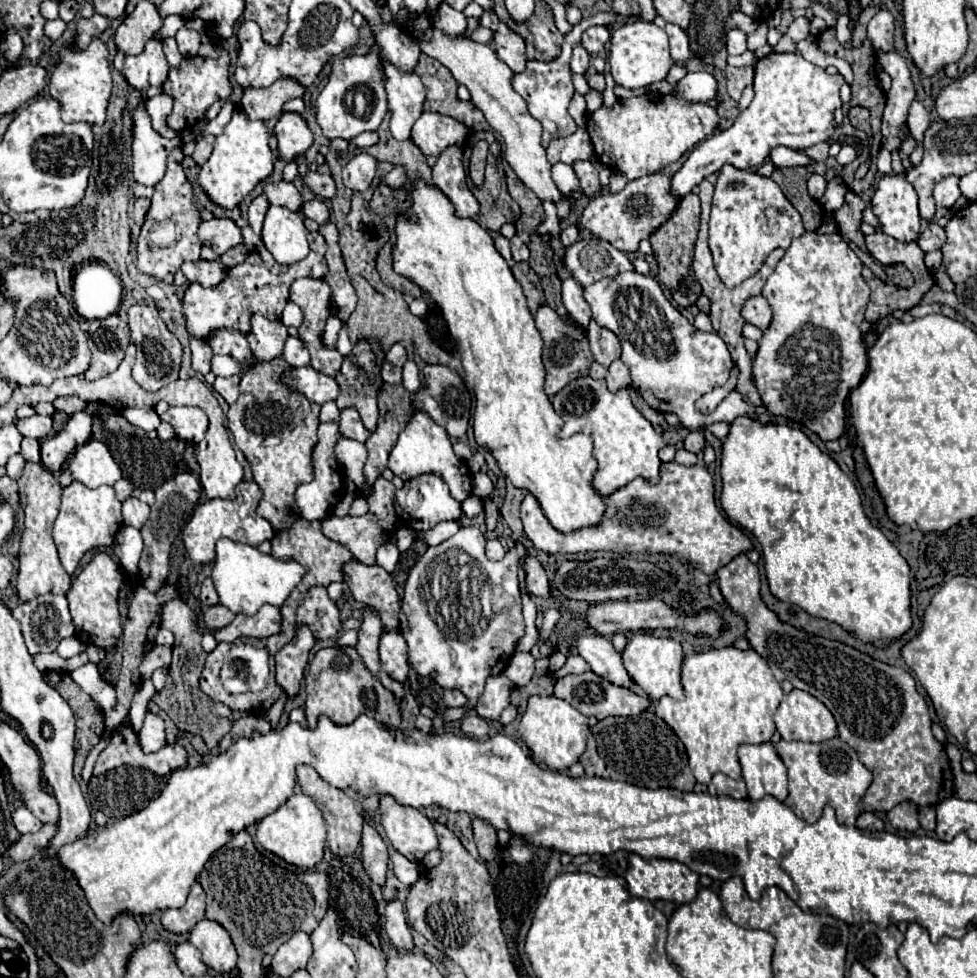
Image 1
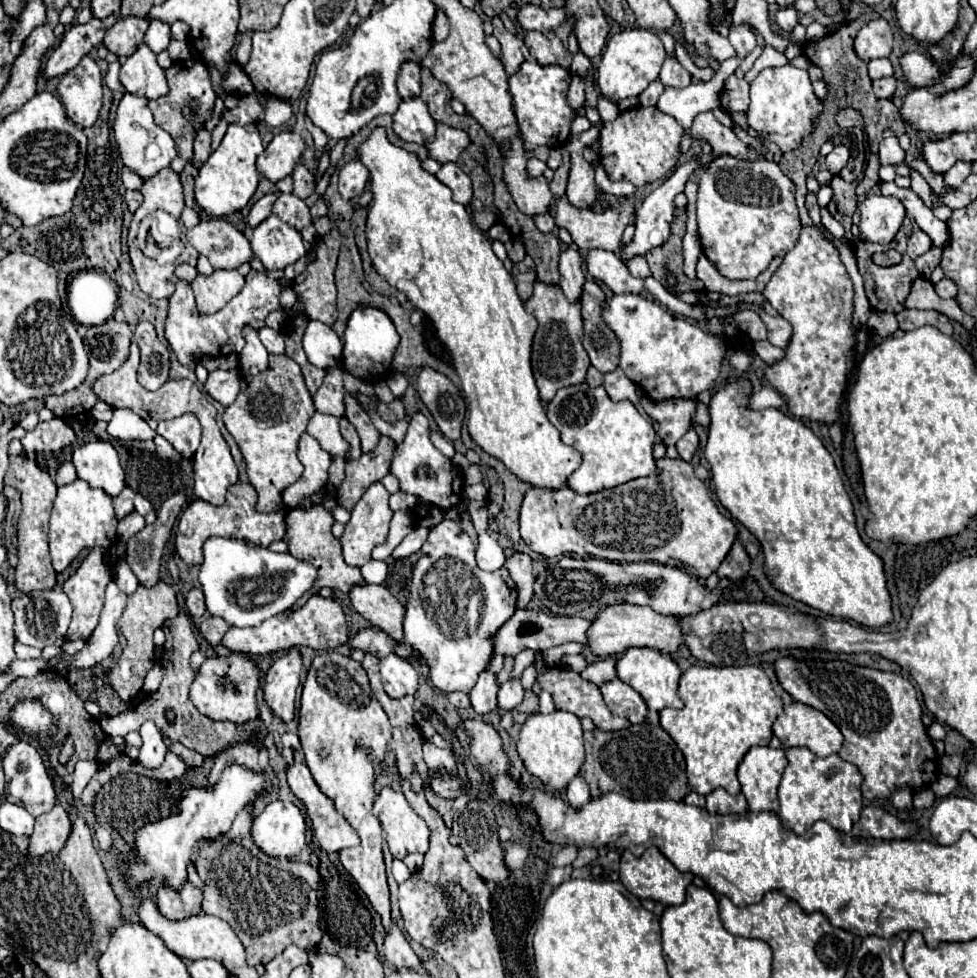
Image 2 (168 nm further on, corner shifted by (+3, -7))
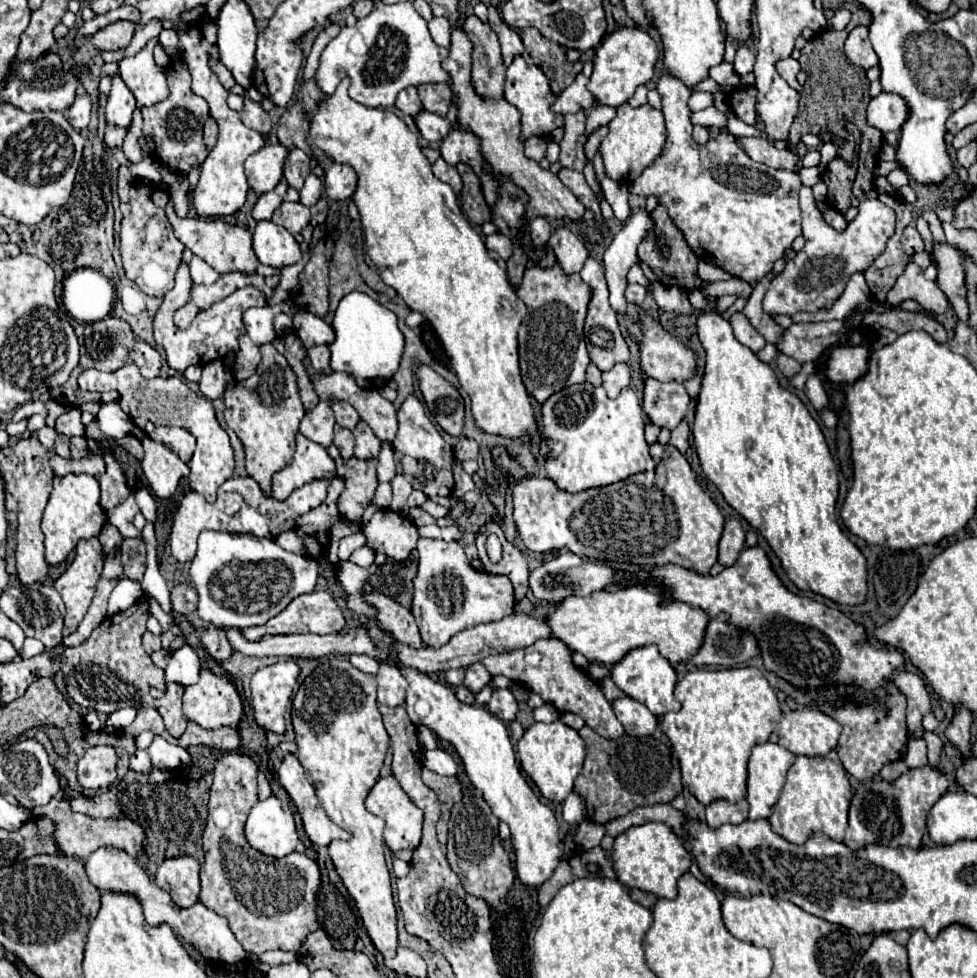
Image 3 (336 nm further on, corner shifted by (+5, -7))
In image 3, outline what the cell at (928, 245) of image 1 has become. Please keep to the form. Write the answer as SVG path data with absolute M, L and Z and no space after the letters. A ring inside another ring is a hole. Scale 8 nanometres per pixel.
M909 225L909 227L903 231L901 247L903 247L903 251L905 251L909 257L915 255L915 253L919 253L919 251L923 251L923 239L921 239L919 231L917 231L913 225Z

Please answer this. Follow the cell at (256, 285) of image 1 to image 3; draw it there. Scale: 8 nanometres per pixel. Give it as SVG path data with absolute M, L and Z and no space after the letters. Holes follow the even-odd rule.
M181 261L177 275L175 275L175 287L163 297L163 303L153 319L153 333L155 333L155 343L161 345L167 353L167 363L169 367L173 367L175 371L183 373L189 365L207 365L209 361L215 359L223 359L229 351L237 351L237 337L245 333L245 325L243 325L243 311L249 307L261 307L267 305L267 297L255 289L255 287L243 287L237 289L235 293L231 293L229 297L213 303L207 309L201 309L195 317L195 321L191 323L189 329L181 331L175 327L173 323L173 313L189 303L189 291L191 291L191 277L189 277L189 267L187 263Z

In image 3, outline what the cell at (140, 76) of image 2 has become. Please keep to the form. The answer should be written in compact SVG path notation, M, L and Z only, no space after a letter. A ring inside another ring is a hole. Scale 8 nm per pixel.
M153 43L137 55L125 57L119 65L119 75L135 95L139 107L149 107L169 97L165 71L153 61Z

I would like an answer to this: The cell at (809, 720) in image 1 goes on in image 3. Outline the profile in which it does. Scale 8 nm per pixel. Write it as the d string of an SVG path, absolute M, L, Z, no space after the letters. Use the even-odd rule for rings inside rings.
M819 709L785 711L779 721L779 745L795 755L827 755L837 747L841 725Z

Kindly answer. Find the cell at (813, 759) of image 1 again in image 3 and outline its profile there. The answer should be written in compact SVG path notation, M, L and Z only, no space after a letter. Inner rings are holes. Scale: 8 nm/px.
M801 755L791 765L779 803L769 817L771 829L795 845L805 845L807 839L815 833L823 833L833 841L843 841L851 797L853 793L849 787L849 779L839 761L831 761L829 757Z

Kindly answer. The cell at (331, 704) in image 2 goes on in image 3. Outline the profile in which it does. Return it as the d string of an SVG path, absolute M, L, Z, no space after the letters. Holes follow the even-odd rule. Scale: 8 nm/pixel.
M325 659L299 687L295 699L293 699L293 711L291 721L295 729L297 739L297 757L305 769L305 775L309 777L311 785L317 791L317 799L321 807L325 809L327 817L337 823L341 829L349 831L353 839L349 841L331 841L329 843L329 855L333 859L335 871L341 877L345 889L349 891L351 899L355 901L359 915L363 919L363 925L367 929L367 935L371 937L375 949L387 959L393 957L399 941L397 941L397 909L393 903L393 891L391 891L391 875L385 865L383 857L383 827L385 821L375 817L365 809L365 797L369 789L377 783L379 771L385 759L385 753L389 749L389 735L383 727L381 713L377 709L377 683L373 675L361 673L345 659Z

